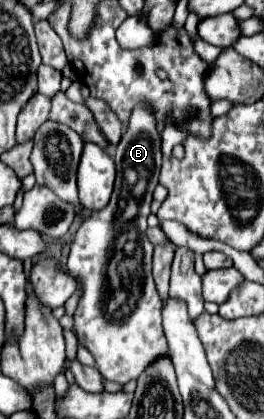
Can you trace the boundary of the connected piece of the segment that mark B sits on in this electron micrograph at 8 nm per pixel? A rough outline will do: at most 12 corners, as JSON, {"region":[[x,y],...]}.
{"region":[[145,101],[67,273],[75,335],[125,385],[169,353],[145,233],[161,133]]}

